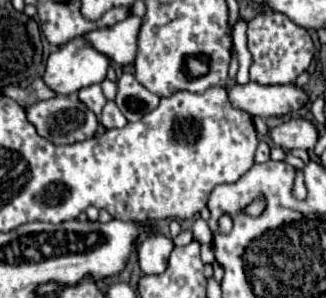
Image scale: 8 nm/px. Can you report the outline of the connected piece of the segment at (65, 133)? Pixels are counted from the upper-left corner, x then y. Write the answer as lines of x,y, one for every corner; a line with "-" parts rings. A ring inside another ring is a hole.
56,96
28,106
26,118
42,138
56,146
88,140
98,130
94,112
68,96

